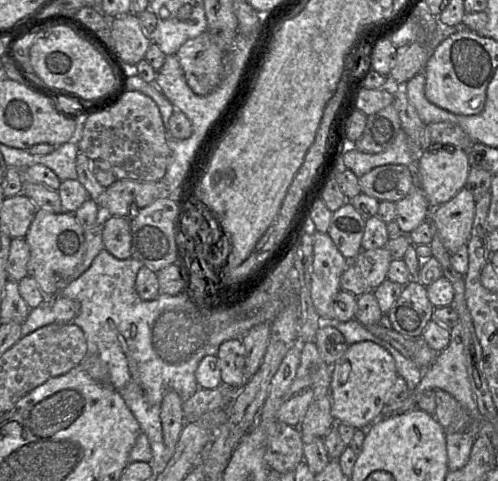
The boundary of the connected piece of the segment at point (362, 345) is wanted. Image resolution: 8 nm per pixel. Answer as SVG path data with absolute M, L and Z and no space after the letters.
M362 341L349 345L344 355L332 366L330 383L331 415L336 423L349 424L356 430L368 429L386 410L386 397L397 376L394 358L380 345L372 341Z

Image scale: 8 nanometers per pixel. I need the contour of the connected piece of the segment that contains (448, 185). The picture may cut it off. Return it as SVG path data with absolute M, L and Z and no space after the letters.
M444 145L435 152L421 152L417 184L431 209L452 199L465 186L469 169L468 153L461 148Z

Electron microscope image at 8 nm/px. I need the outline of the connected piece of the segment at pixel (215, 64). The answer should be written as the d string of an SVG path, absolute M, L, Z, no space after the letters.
M209 31L187 40L175 55L188 86L195 94L208 95L219 85L223 76L225 53Z

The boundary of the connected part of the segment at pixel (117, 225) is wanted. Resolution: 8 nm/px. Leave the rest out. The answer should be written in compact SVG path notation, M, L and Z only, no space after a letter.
M103 214L104 248L119 260L132 256L129 218Z

